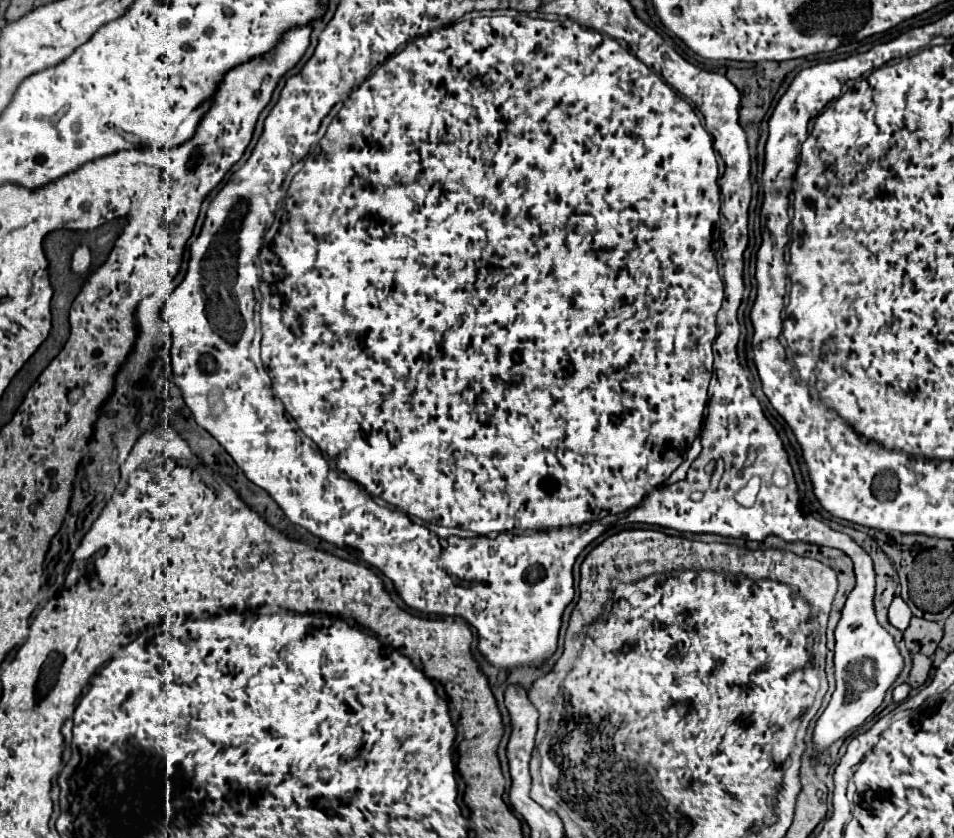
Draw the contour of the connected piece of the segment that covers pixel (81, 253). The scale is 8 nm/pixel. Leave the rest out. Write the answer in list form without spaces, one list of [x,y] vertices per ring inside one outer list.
[[[77,246],[75,252],[73,252],[73,256],[71,256],[71,270],[73,272],[79,272],[79,274],[85,274],[89,270],[89,264],[91,264],[89,248]]]

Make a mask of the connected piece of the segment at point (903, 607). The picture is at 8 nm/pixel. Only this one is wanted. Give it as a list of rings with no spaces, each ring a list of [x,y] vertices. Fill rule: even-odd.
[[[897,596],[893,600],[893,604],[889,606],[889,622],[897,628],[897,630],[907,630],[909,626],[909,620],[911,620],[911,608],[903,602],[901,596]]]

